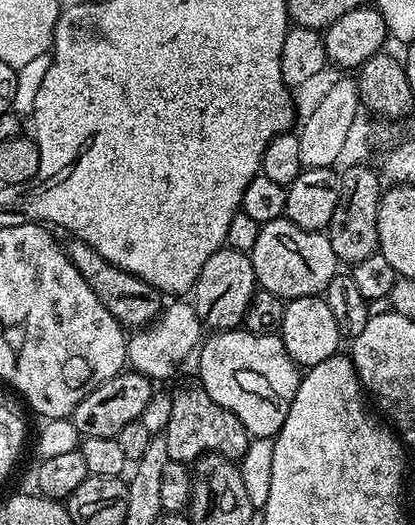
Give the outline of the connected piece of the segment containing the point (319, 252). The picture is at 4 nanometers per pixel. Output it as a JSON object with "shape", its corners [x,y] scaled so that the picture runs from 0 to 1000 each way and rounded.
{"shape":[[[687,415],[629,429],[619,440],[622,451],[598,482],[629,554],[665,560],[682,575],[776,564],[790,537],[817,524],[819,499],[800,484],[800,461],[783,440],[745,442]]]}

